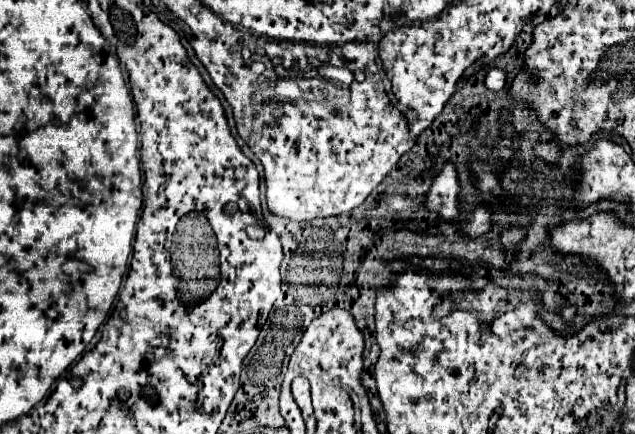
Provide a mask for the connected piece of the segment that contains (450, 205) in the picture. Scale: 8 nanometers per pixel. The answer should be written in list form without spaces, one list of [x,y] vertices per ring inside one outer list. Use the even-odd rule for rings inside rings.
[[[445,163],[443,171],[433,179],[431,191],[425,197],[423,207],[441,215],[441,217],[445,217],[445,219],[451,219],[451,217],[459,215],[459,209],[457,209],[459,189],[461,187],[459,187],[459,177],[457,177],[455,165]]]

